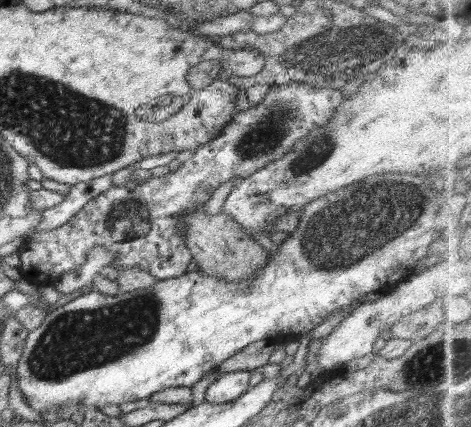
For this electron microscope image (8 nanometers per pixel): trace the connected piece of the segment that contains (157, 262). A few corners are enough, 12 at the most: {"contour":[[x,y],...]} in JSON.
{"contour":[[270,86],[176,171],[96,195],[19,248],[54,285],[93,246],[157,280],[188,273],[181,214],[329,122],[347,96]]}

